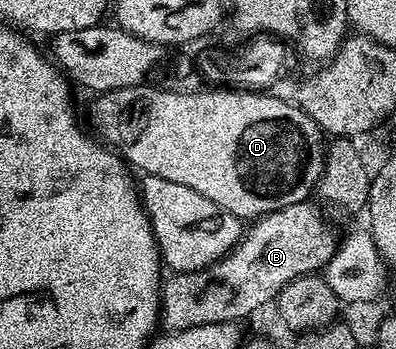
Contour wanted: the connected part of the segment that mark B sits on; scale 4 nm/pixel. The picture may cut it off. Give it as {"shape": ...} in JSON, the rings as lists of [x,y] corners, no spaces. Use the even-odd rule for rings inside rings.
{"shape":[[[307,201],[262,215],[243,230],[238,244],[224,258],[199,271],[171,274],[160,287],[161,326],[173,333],[212,323],[238,323],[248,318],[253,311],[260,310],[265,303],[273,304],[284,285],[288,285],[296,277],[321,272],[326,263],[332,261],[340,242],[340,235],[330,228],[330,223],[322,216],[321,210],[323,208],[317,202]]]}

